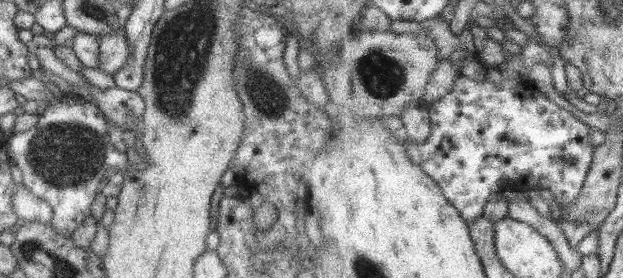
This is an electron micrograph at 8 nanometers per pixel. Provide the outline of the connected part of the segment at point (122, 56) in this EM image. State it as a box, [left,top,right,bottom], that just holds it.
[98,31,129,74]

